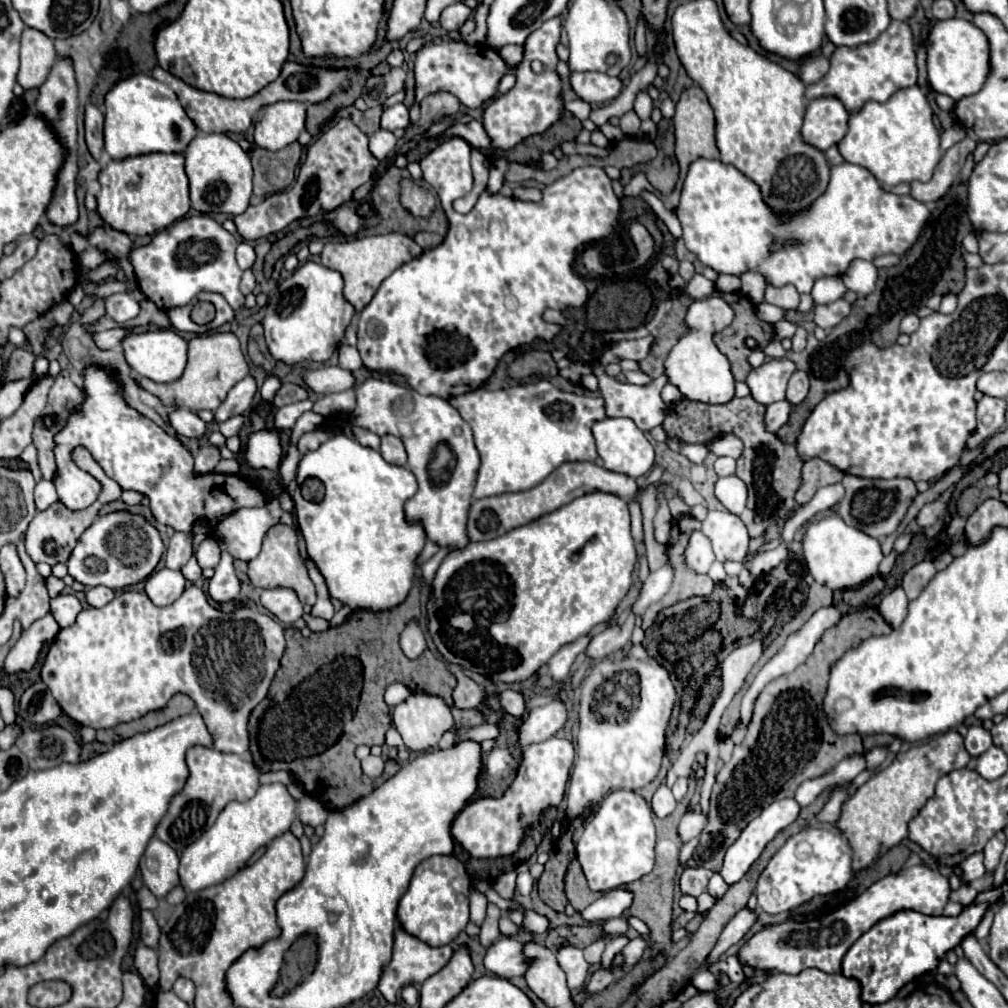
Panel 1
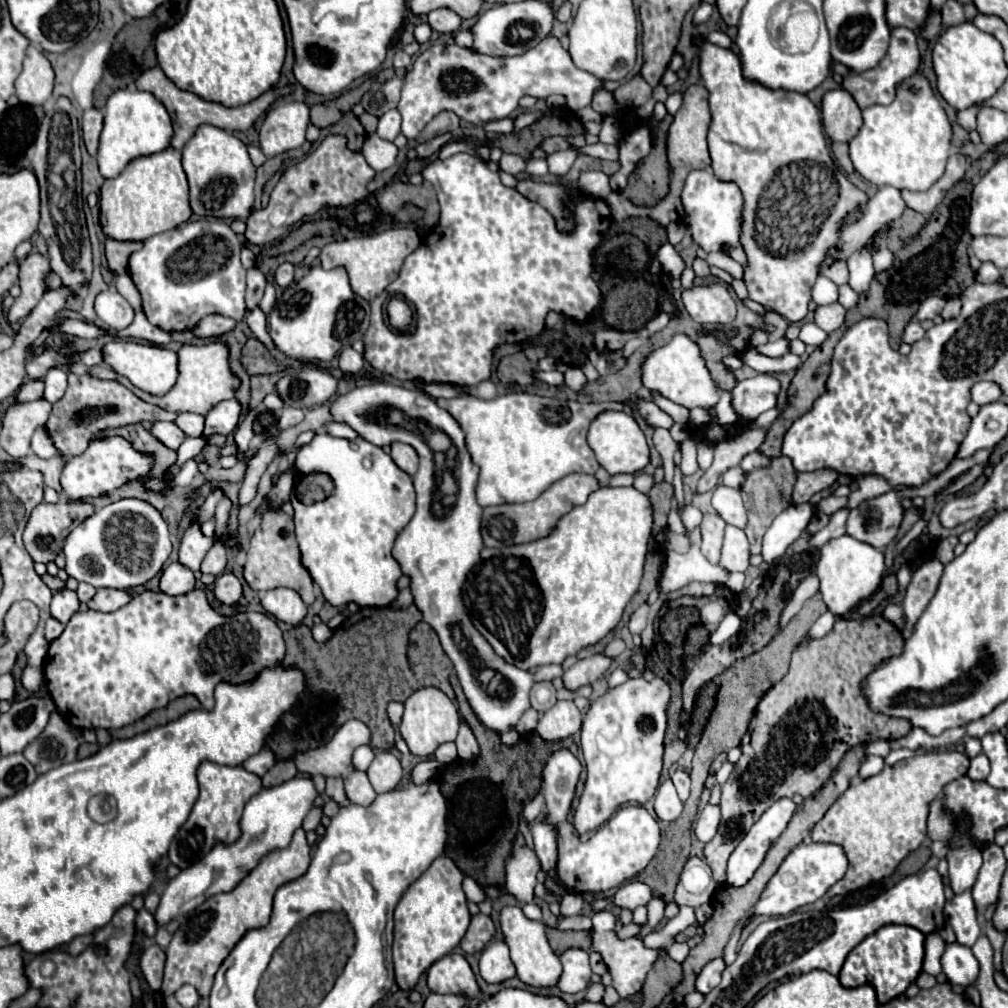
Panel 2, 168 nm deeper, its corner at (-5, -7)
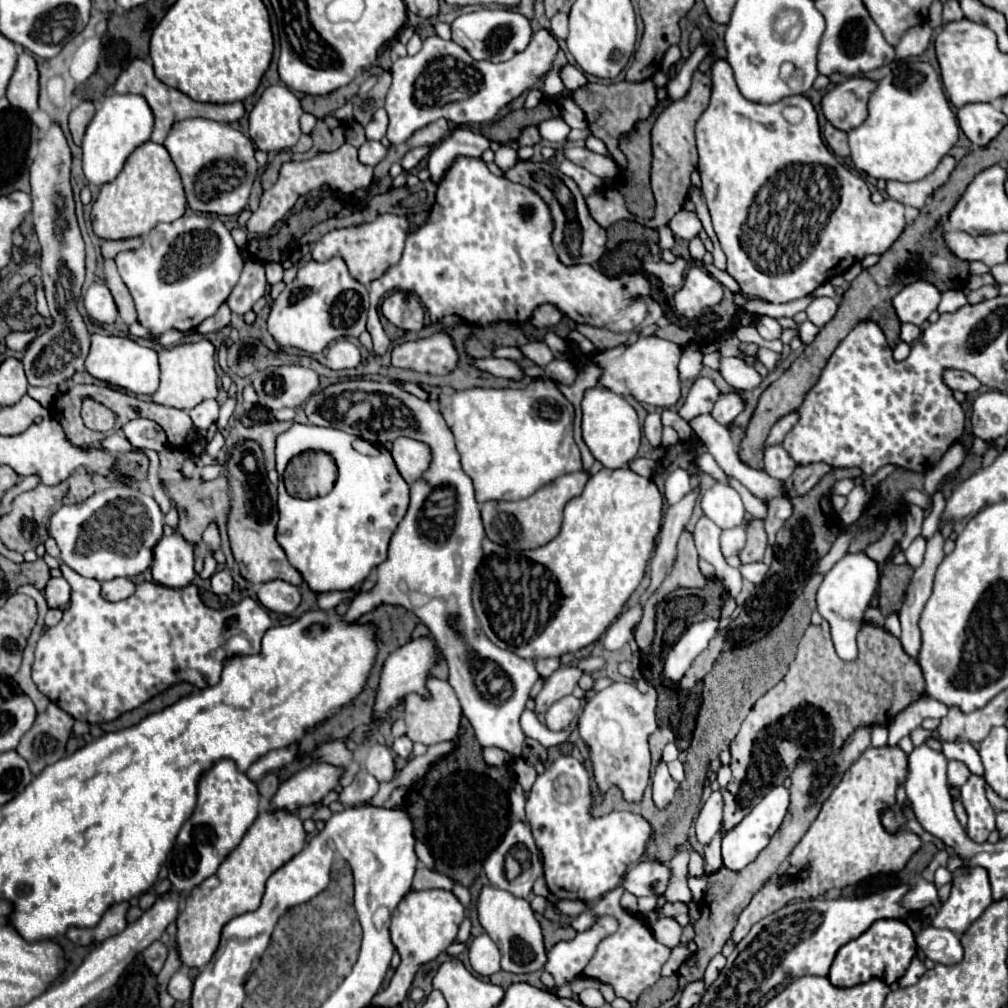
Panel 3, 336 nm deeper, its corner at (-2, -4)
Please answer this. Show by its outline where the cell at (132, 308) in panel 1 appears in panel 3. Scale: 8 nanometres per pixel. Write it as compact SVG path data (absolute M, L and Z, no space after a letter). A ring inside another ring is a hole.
M93 283L85 293L85 309L93 321L99 325L115 325L119 317L117 303L105 283Z

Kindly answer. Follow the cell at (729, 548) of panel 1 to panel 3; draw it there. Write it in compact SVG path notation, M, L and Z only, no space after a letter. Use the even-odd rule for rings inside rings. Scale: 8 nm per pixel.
M733 527L721 533L721 551L725 557L739 555L745 547L745 527Z

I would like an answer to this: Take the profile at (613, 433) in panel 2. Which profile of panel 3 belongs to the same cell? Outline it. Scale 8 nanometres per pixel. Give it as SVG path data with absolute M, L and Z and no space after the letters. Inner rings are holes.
M603 387L587 389L581 409L583 409L583 425L581 425L583 439L591 455L597 461L601 461L605 469L621 469L637 457L639 441L641 441L641 427L639 427L635 409L621 395Z

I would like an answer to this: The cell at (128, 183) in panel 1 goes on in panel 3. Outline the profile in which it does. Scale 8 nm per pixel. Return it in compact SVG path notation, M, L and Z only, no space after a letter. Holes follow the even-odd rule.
M147 141L139 145L125 161L123 171L111 181L101 185L101 193L93 203L91 219L97 237L101 239L127 239L147 235L157 223L171 223L187 209L181 177L163 145Z

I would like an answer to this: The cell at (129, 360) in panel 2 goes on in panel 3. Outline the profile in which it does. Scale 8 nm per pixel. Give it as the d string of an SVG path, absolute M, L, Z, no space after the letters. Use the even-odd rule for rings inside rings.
M91 335L91 351L87 357L87 371L111 385L119 385L127 391L137 395L153 395L159 389L159 355L157 351L143 347L127 337L113 337L113 335Z

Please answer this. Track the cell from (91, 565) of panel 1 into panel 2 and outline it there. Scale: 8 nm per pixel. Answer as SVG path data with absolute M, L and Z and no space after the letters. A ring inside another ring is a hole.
M138 498L116 500L70 530L64 542L66 572L94 588L128 590L154 578L172 552L168 524L162 514Z

